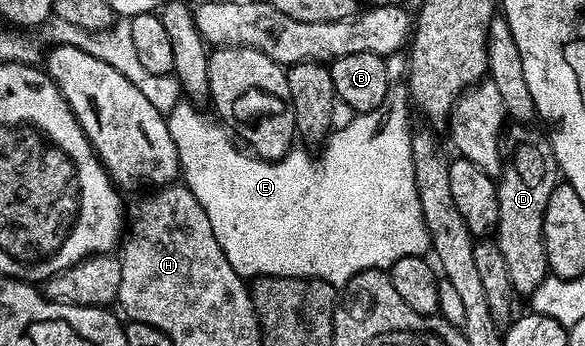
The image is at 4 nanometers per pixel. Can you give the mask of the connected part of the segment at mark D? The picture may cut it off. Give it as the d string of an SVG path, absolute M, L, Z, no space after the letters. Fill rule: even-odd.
M512 123L503 130L500 150L500 172L496 181L498 195L498 223L494 240L506 259L506 271L510 271L510 283L517 294L530 295L550 276L546 247L544 246L544 216L546 203L550 203L550 191L558 184L558 166L551 140L531 124Z

